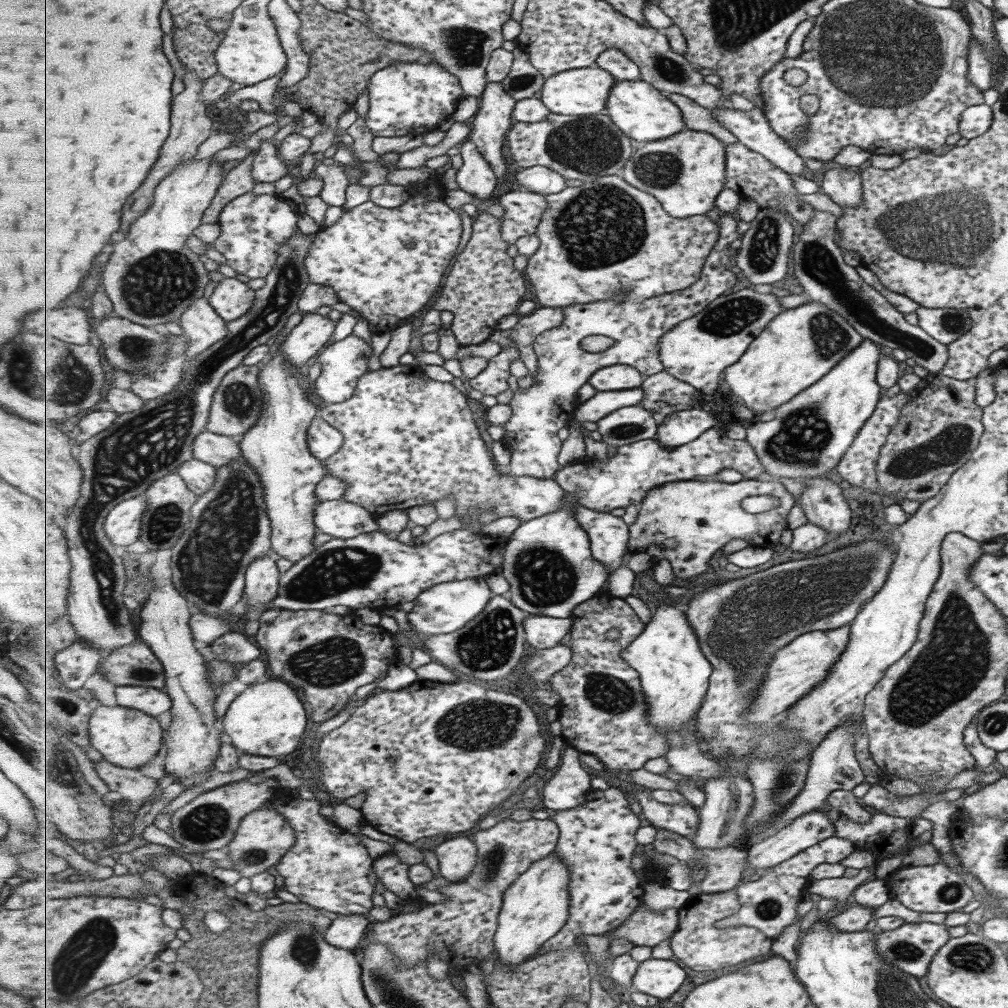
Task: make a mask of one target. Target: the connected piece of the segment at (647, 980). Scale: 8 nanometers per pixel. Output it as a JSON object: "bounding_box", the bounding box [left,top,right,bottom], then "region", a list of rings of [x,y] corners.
{"bounding_box":[634,957,687,999],"region":[[[651,957],[640,963],[634,976],[634,989],[666,999],[671,998],[685,980],[687,972],[675,963],[674,957],[667,960]]]}

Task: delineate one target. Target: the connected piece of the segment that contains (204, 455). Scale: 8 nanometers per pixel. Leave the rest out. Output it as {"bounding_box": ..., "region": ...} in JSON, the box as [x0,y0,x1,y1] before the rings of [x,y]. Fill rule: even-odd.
{"bounding_box":[193,430,243,468],"region":[[[206,430],[195,439],[193,454],[194,458],[221,468],[241,458],[243,451],[239,439]]]}

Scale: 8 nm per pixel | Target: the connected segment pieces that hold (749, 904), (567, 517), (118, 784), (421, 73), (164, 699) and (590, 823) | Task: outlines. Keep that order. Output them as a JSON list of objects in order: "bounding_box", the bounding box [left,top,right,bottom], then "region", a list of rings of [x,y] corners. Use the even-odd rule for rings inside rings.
[{"bounding_box":[721,836,855,939],"region":[[[831,836],[813,844],[813,846],[803,849],[797,856],[786,860],[773,868],[765,868],[763,875],[755,882],[747,882],[740,884],[736,888],[739,893],[739,901],[741,901],[741,910],[731,917],[727,917],[721,922],[722,927],[755,927],[761,929],[768,937],[772,939],[779,934],[785,932],[785,928],[789,928],[793,922],[799,920],[799,902],[806,891],[806,886],[811,880],[811,870],[821,863],[838,863],[847,857],[851,851],[855,850],[853,844],[849,840]]]},{"bounding_box":[502,492,609,618],"region":[[[567,492],[557,512],[521,523],[504,542],[502,574],[511,583],[508,596],[527,616],[570,618],[580,605],[593,599],[609,583],[609,566],[593,556],[590,536],[575,516],[577,503],[575,494]]]},{"bounding_box":[94,758,162,802],"region":[[[104,758],[95,762],[94,768],[110,790],[119,792],[123,800],[129,802],[147,802],[162,784],[159,779],[149,778],[137,768],[115,766]]]},{"bounding_box":[366,60,464,137],"region":[[[427,60],[395,62],[375,72],[368,89],[370,109],[366,124],[376,137],[425,136],[435,131],[443,120],[454,116],[464,95],[459,77],[439,63]]]},{"bounding_box":[115,686,174,717],"region":[[[117,686],[115,695],[119,705],[141,710],[154,717],[161,716],[174,706],[169,693],[155,688]]]},{"bounding_box":[536,787,645,956],"region":[[[610,787],[591,794],[581,806],[556,812],[552,818],[560,828],[554,852],[571,872],[571,918],[536,956],[576,948],[579,934],[603,935],[614,930],[635,912],[645,894],[644,882],[631,868],[631,860],[639,848],[635,836],[643,820],[631,809],[623,790]]]}]

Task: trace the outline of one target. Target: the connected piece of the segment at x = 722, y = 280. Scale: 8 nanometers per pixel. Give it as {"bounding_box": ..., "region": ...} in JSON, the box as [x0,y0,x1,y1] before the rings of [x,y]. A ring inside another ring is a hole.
{"bounding_box":[501,213,743,479],"region":[[[721,213],[717,223],[721,227],[718,243],[707,256],[701,279],[689,288],[653,296],[647,300],[627,300],[625,292],[621,292],[611,300],[573,304],[563,308],[563,324],[546,330],[536,338],[533,345],[539,358],[539,383],[533,384],[527,390],[518,388],[513,393],[509,403],[513,410],[512,417],[503,425],[506,433],[501,440],[511,454],[508,474],[541,479],[555,478],[558,472],[564,469],[558,461],[563,441],[559,431],[575,424],[578,392],[590,382],[591,376],[598,370],[615,364],[628,364],[638,368],[646,377],[665,371],[659,340],[679,322],[697,316],[708,308],[711,302],[737,286],[740,279],[737,278],[736,272],[723,266],[723,250],[727,250],[729,244],[737,238],[743,239],[738,230],[739,220],[737,221],[733,214]],[[593,334],[608,336],[614,343],[604,351],[587,352],[581,348],[581,342],[583,338]]]}

